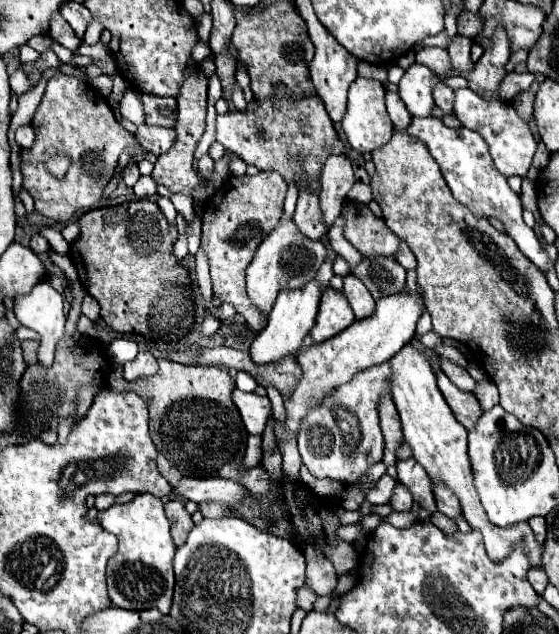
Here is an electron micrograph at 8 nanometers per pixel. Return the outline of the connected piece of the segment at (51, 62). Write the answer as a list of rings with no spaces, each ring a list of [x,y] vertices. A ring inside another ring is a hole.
[[[46,49],[34,65],[22,65],[22,69],[24,69],[24,71],[30,71],[30,69],[46,71],[46,69],[50,69],[50,67],[58,67],[58,65],[60,65],[60,59],[56,57],[56,53],[54,53],[52,49]]]

